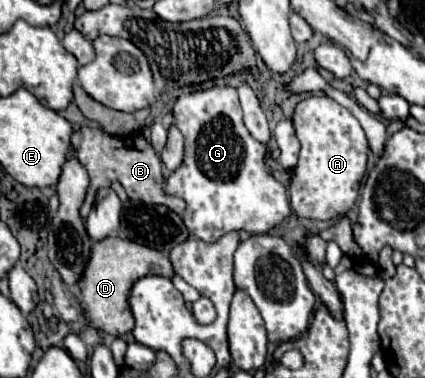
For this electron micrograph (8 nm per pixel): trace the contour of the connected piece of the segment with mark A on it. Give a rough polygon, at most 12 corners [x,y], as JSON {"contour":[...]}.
{"contour":[[328,95],[296,105],[298,217],[348,213],[366,173],[358,119]]}

